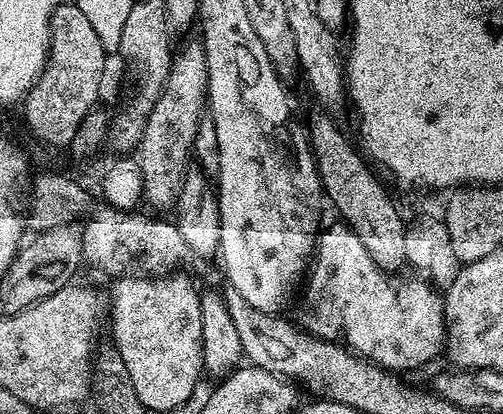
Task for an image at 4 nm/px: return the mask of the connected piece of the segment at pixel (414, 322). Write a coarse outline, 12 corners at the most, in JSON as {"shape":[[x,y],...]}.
{"shape":[[335,221],[298,326],[392,373],[444,354],[443,295]]}

